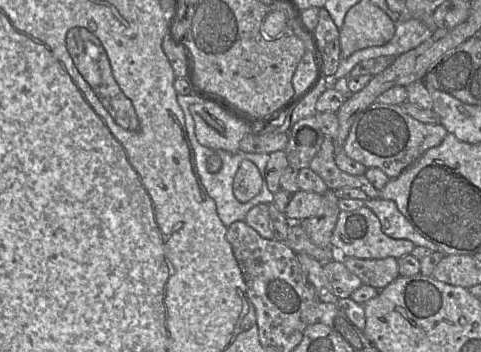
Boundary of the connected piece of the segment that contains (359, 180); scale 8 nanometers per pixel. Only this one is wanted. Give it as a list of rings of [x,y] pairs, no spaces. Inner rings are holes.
[[[325,138],[309,166],[325,182],[328,189],[359,188],[367,194],[369,199],[379,197],[379,190],[370,183],[365,175],[350,175],[340,170],[335,163],[335,156],[336,150],[333,139]]]

